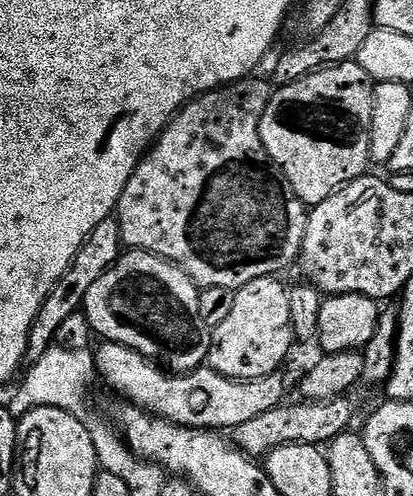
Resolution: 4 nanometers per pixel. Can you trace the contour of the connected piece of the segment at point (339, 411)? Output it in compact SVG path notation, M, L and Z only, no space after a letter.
M345 396L332 398L329 402L296 400L293 406L288 406L289 404L275 406L270 412L262 412L262 416L257 416L255 420L249 420L237 428L234 431L234 445L253 460L263 459L274 448L286 444L323 447L351 427L348 425L356 414L356 406L350 399L351 397Z

